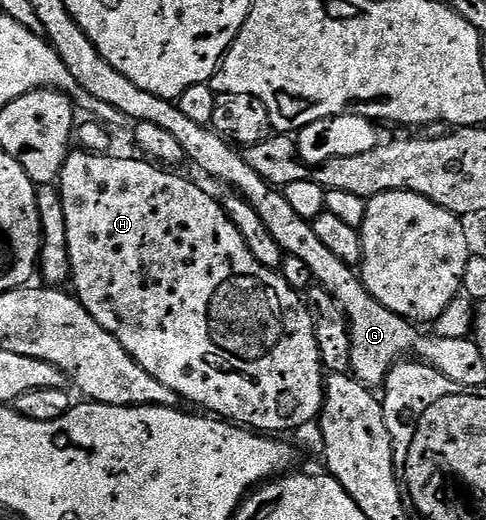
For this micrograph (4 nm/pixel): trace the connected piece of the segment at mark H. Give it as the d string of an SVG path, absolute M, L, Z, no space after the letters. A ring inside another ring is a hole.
M90 151L70 152L61 168L61 215L63 218L63 248L69 253L69 272L72 292L91 319L112 335L121 346L151 375L159 379L163 387L171 387L182 402L190 401L198 410L232 421L246 429L260 431L265 435L289 435L292 429L301 429L308 421L316 422L321 415L321 404L325 401L326 370L321 363L321 348L317 342L317 327L313 315L303 300L302 294L291 288L285 278L275 269L263 267L251 251L236 223L229 218L226 206L220 205L205 189L193 181L180 177L177 171L170 171L149 159L136 161L133 157L113 157L109 153Z

